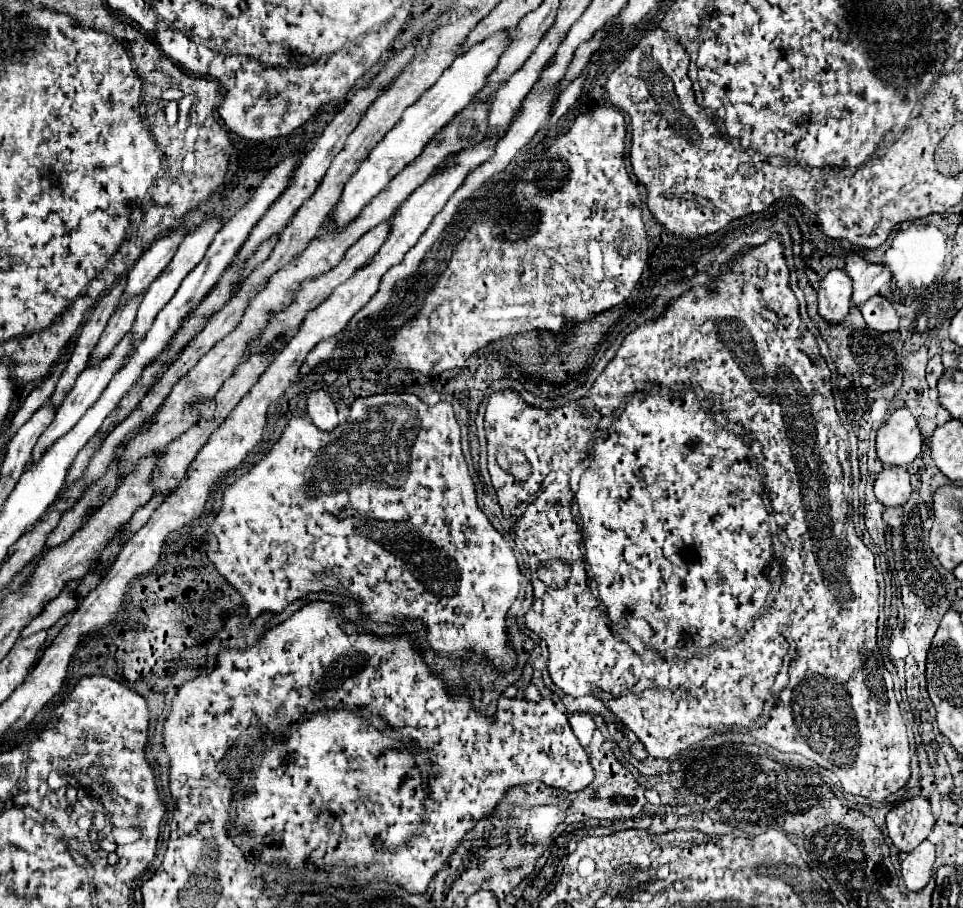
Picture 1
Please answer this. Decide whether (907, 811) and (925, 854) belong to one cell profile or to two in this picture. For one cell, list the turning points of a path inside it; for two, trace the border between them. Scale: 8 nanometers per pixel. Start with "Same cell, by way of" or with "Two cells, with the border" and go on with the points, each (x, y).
Two cells, with the border (901, 853), (912, 851), (919, 843), (928, 839)

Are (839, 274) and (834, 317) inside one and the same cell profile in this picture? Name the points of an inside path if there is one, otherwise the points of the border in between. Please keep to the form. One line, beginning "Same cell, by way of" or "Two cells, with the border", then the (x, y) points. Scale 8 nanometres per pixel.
Same cell, by way of (842, 309)

